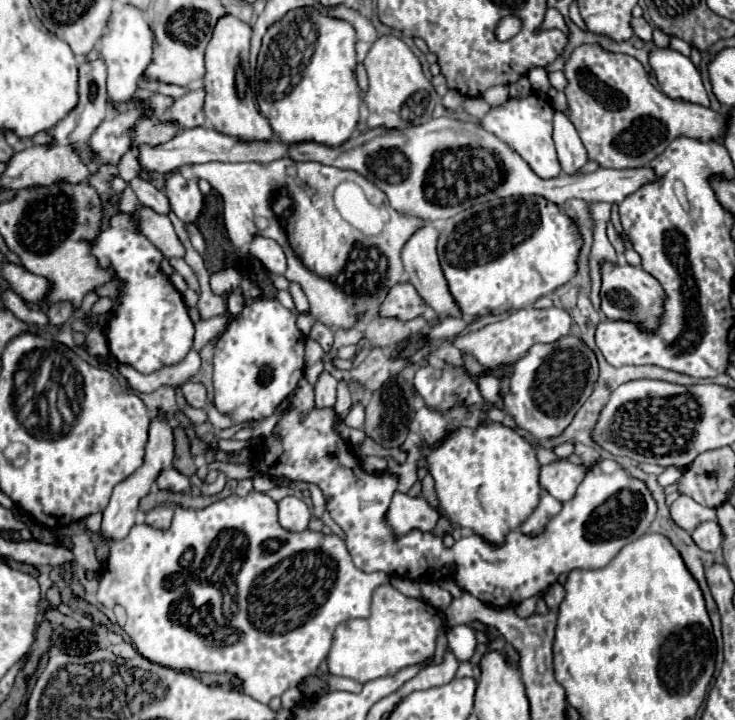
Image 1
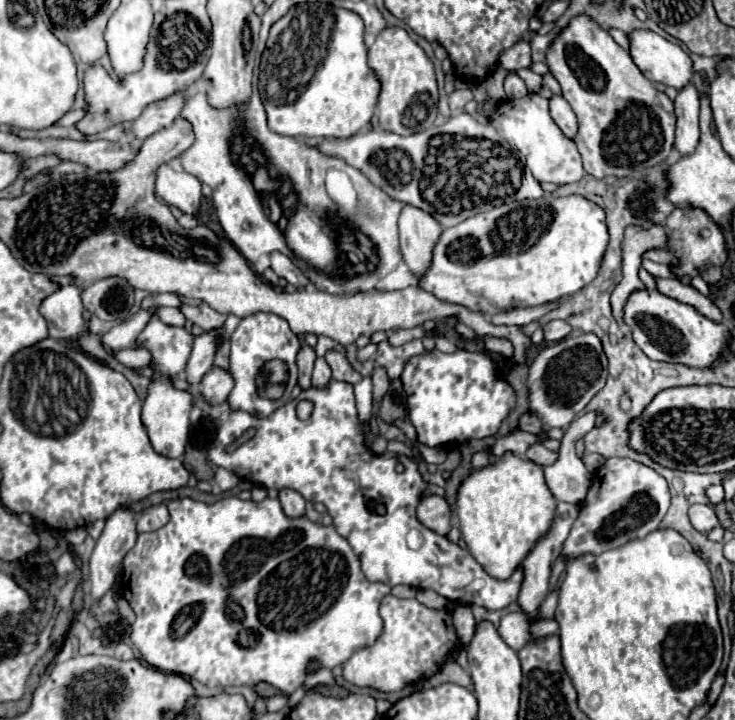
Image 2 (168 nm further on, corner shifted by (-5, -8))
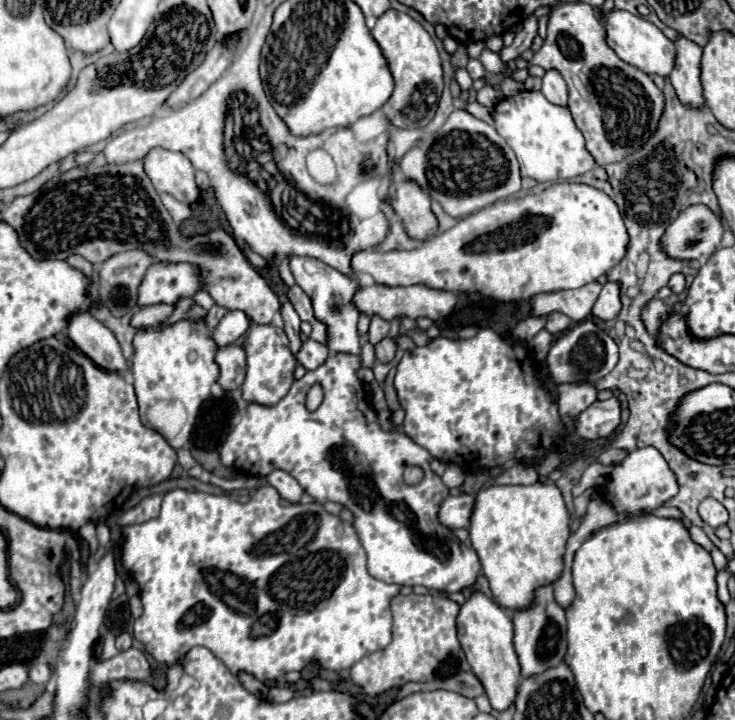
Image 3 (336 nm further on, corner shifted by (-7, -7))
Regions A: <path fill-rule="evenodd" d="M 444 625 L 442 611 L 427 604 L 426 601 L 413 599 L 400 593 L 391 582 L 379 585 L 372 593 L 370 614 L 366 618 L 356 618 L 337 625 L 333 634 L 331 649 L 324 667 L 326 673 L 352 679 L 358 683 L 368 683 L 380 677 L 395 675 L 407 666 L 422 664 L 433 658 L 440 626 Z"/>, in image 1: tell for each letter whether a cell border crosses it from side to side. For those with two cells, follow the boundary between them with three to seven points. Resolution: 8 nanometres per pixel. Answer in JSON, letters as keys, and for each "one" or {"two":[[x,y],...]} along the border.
{"A":"one"}

